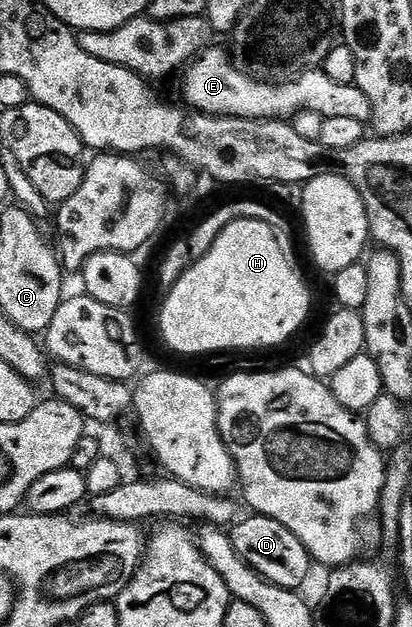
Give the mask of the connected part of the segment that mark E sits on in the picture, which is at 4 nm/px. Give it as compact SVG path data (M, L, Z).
M217 45L202 52L185 68L186 80L182 83L182 95L187 108L201 111L203 115L231 115L241 119L282 119L293 117L300 111L315 111L322 119L348 117L366 123L370 118L370 102L360 88L353 83L340 85L332 81L325 70L305 71L295 79L281 85L257 81L238 70L231 52Z

